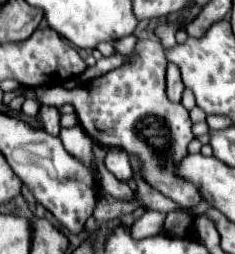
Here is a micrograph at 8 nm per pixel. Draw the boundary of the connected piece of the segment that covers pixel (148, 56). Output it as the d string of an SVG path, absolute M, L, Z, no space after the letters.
M159 38L139 40L131 52L131 60L121 68L71 90L65 90L63 86L47 86L37 90L37 96L45 106L53 104L55 108L61 108L63 104L71 104L81 128L95 144L125 150L141 162L141 180L181 208L193 208L199 204L201 194L193 182L177 176L177 166L183 162L187 144L195 136L191 132L189 112L181 104L169 102L165 94L165 68L167 62Z

